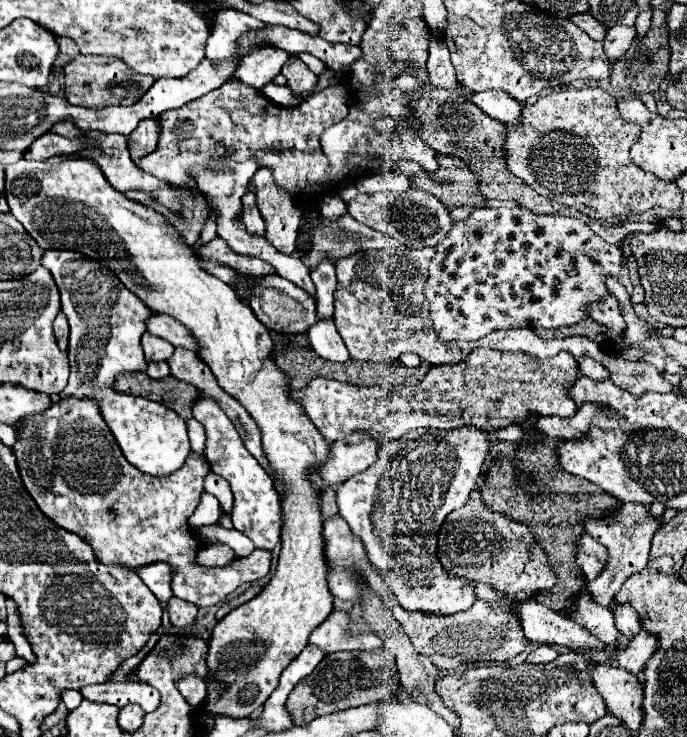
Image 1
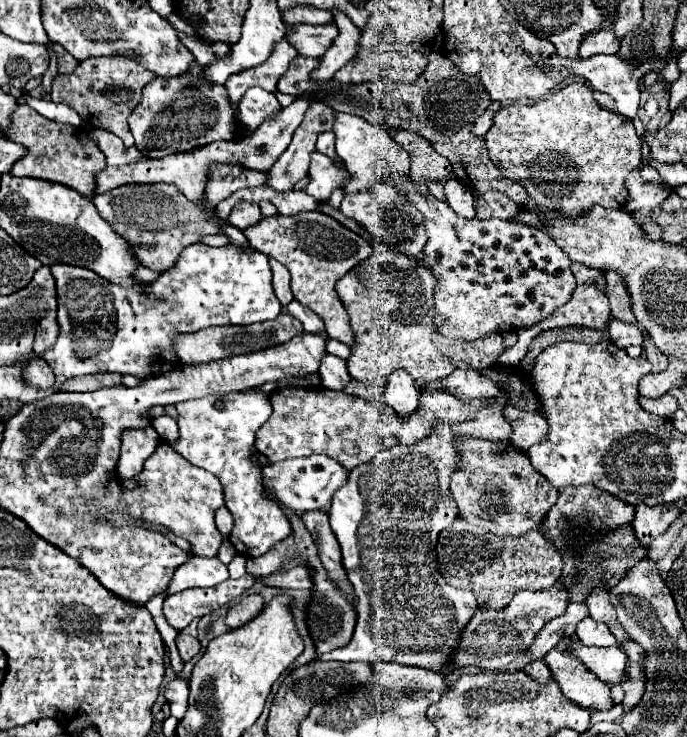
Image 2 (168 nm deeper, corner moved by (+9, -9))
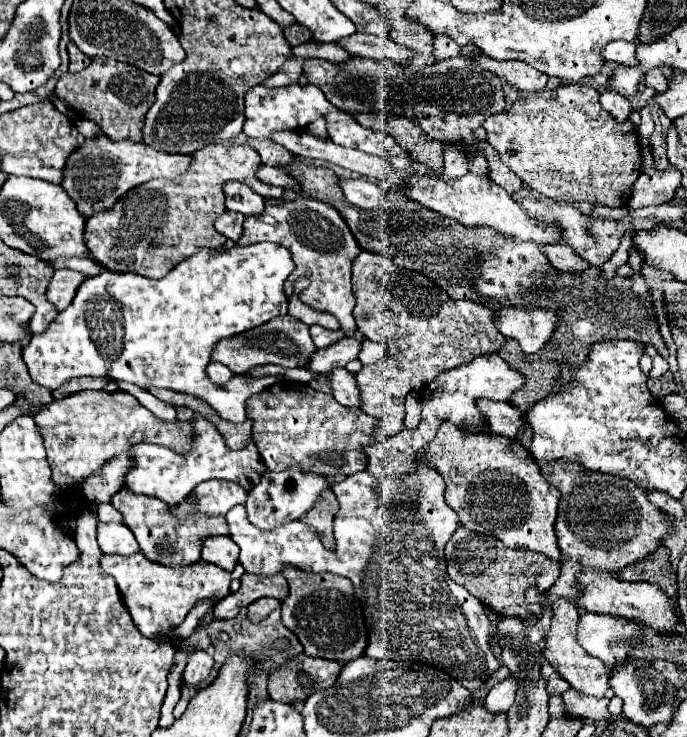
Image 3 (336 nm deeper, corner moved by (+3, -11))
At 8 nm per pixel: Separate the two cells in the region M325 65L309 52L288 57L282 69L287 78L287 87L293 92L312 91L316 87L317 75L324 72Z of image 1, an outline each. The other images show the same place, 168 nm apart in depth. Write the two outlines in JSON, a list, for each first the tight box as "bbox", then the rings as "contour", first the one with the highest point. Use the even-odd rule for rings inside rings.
[{"bbox":[299,52,325,75],"contour":[[[301,52],[301,54],[299,54],[299,57],[302,59],[302,62],[308,66],[311,72],[314,72],[314,74],[319,75],[320,73],[324,72],[325,65],[320,64],[319,59],[317,59],[311,53]]]},{"bbox":[282,55,317,92],"contour":[[[299,55],[288,57],[282,73],[288,80],[287,87],[293,92],[312,91],[316,87],[317,75],[311,72]]]}]

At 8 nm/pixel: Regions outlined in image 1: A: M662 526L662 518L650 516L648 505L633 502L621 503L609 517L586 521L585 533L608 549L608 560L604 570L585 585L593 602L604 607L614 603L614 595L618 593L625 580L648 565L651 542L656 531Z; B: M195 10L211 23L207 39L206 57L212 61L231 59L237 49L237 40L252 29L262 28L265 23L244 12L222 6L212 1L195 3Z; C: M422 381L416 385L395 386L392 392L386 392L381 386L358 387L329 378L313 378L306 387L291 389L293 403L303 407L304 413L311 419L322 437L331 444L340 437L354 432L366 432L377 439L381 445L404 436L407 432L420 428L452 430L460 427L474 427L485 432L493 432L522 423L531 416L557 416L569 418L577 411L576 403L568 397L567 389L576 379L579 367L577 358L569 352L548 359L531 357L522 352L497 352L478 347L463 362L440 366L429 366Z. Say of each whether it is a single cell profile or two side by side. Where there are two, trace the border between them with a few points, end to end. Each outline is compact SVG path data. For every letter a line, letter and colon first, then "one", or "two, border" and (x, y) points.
A: one
B: one
C: one

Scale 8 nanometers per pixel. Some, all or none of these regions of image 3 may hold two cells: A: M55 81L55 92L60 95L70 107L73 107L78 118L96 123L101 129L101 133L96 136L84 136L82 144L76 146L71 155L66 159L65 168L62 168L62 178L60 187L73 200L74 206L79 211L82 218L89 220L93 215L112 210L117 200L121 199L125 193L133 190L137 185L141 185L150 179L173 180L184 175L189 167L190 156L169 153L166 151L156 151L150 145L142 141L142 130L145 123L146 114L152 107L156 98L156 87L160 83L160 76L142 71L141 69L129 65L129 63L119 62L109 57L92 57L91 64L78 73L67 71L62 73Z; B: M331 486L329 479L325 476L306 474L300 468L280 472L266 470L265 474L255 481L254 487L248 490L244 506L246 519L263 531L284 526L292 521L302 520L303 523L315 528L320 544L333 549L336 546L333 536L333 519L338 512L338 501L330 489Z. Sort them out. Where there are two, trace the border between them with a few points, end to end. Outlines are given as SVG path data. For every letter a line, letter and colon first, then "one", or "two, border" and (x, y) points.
A: two, border (102, 132), (114, 139), (131, 138), (141, 141)
B: two, border (329, 488), (320, 494), (320, 497), (302, 519)

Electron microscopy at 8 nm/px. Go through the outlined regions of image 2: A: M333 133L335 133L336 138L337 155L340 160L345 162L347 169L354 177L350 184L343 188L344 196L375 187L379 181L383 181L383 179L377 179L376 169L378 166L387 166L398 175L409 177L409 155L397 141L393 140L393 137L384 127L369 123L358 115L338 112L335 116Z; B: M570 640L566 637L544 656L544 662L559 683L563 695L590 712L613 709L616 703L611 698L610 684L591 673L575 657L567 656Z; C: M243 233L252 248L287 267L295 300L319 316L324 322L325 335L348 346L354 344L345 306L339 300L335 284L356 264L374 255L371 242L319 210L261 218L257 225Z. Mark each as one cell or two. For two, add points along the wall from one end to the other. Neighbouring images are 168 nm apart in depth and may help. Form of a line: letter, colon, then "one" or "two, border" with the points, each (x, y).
A: one
B: one
C: one

